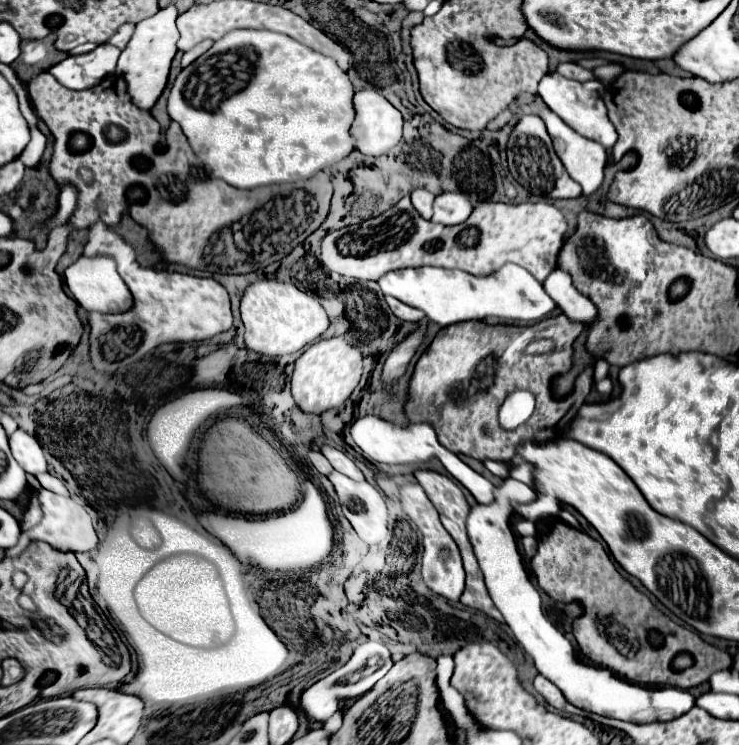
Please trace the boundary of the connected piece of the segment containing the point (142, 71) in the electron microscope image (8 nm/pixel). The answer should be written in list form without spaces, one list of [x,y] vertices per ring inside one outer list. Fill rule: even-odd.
[[[172,3],[164,9],[160,9],[156,15],[140,21],[136,25],[132,39],[128,41],[126,49],[122,51],[122,55],[117,61],[115,75],[120,75],[128,81],[128,93],[130,93],[134,105],[138,105],[140,109],[152,109],[156,99],[162,95],[162,89],[166,87],[170,63],[176,55],[176,41],[180,37],[178,29],[176,29],[178,15],[180,13],[178,13],[176,5]]]

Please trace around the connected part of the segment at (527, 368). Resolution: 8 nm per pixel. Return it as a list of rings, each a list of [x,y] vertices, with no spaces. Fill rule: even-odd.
[[[564,313],[552,317],[554,349],[544,355],[524,355],[510,343],[526,327],[488,325],[482,321],[464,321],[438,331],[430,347],[418,359],[408,383],[406,415],[412,423],[426,421],[436,429],[438,441],[454,451],[474,459],[510,461],[516,455],[516,445],[524,439],[546,441],[548,431],[560,433],[586,401],[592,385],[592,369],[584,369],[570,385],[560,385],[560,379],[572,367],[572,343],[582,333],[584,325],[570,321]],[[514,389],[528,389],[536,397],[536,411],[514,431],[498,425],[498,407]]]

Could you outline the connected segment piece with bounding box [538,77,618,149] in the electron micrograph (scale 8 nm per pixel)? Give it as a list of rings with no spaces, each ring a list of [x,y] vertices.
[[[544,77],[540,81],[538,93],[542,97],[542,101],[568,125],[572,127],[576,133],[580,133],[586,139],[598,141],[602,143],[606,149],[610,149],[616,141],[618,141],[618,133],[608,117],[608,109],[604,103],[605,88],[602,83],[596,79],[592,81],[574,81],[568,77]]]

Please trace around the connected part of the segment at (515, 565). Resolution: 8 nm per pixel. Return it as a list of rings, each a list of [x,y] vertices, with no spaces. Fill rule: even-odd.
[[[506,479],[504,485],[496,491],[496,501],[490,505],[476,505],[468,515],[468,537],[474,547],[474,555],[484,573],[484,581],[488,583],[488,593],[494,605],[504,615],[504,621],[512,629],[516,641],[524,647],[524,651],[534,659],[536,669],[548,681],[552,681],[564,697],[574,705],[586,711],[622,719],[630,723],[654,723],[654,721],[670,721],[684,715],[690,707],[694,707],[694,697],[678,687],[642,687],[622,681],[612,675],[610,669],[584,665],[574,659],[570,641],[546,619],[542,611],[540,593],[530,583],[522,557],[518,553],[518,545],[514,533],[510,529],[510,515],[514,503],[528,503],[536,499],[536,491],[530,485],[524,485],[516,479]]]

